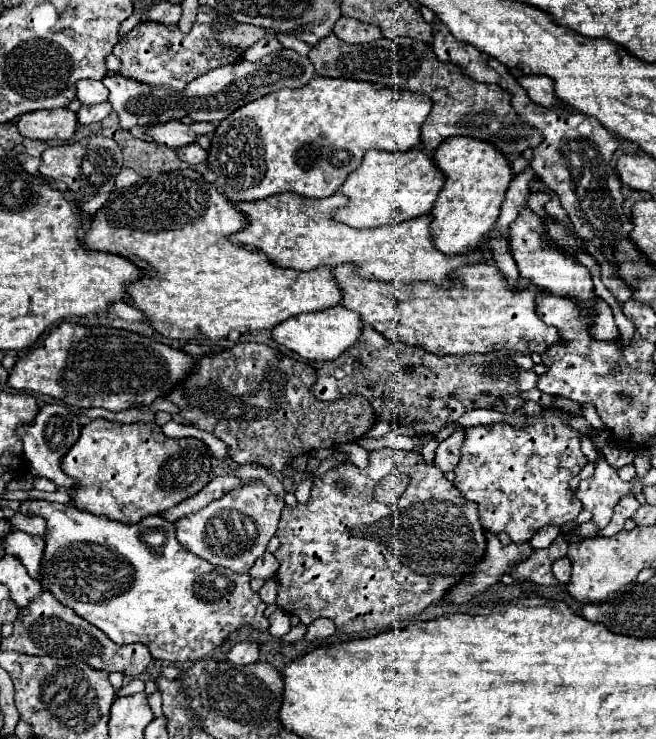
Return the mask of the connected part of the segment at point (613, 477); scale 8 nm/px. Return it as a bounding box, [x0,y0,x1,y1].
[576,453,632,530]

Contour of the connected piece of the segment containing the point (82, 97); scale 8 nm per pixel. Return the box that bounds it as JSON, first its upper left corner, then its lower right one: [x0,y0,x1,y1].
[78,80,108,104]

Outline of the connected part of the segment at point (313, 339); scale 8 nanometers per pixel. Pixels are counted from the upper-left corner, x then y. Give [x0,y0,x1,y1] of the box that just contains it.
[272,306,364,362]

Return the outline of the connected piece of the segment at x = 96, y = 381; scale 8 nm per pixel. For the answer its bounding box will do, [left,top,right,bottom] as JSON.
[8,324,194,412]

